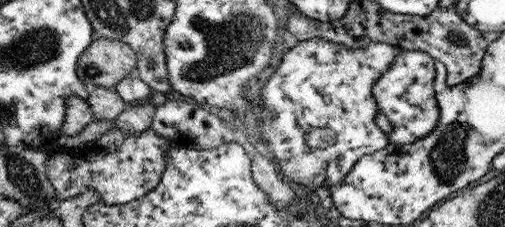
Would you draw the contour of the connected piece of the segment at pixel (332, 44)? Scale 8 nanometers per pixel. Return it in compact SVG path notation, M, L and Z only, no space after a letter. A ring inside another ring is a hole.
M312 38L300 41L298 46L285 52L271 78L261 90L260 116L258 123L263 141L268 146L267 153L278 157L279 175L297 188L311 192L314 188L324 187L332 190L340 186L341 180L356 167L364 155L378 152L390 142L375 119L379 104L374 98L374 87L384 73L395 63L402 49L385 42L373 42L366 48L348 48L344 44L325 38ZM310 128L331 128L337 136L336 142L326 148L312 149L304 142L304 136Z

